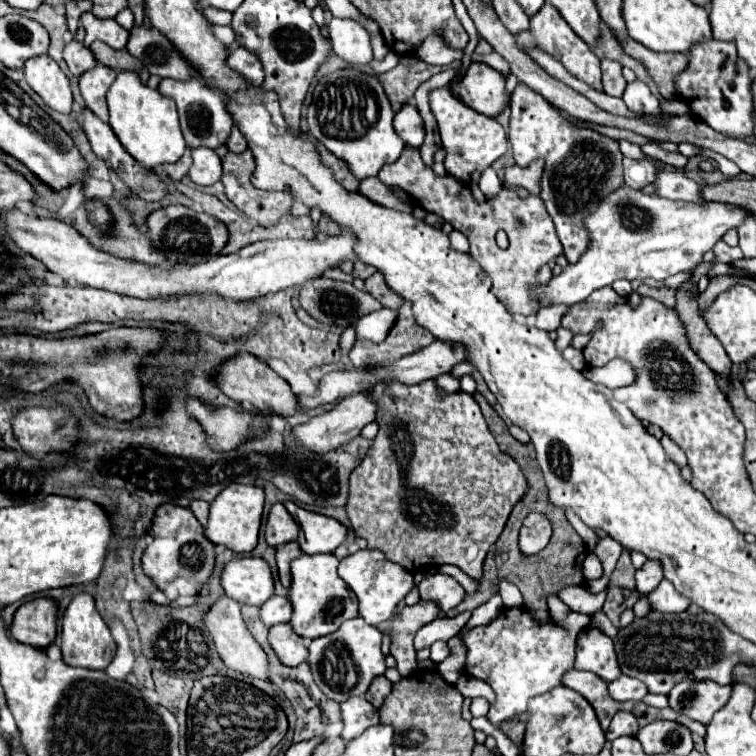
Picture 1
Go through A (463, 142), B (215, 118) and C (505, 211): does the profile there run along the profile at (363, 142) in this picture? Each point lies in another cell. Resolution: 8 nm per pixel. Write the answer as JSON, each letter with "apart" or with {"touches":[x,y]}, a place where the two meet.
{"A":"apart","B":"apart","C":{"touches":[390,163]}}

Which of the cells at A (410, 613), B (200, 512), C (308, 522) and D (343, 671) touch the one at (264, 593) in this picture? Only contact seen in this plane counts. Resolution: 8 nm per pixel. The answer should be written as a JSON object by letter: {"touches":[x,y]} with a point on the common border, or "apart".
{"A":"apart","B":"apart","C":"apart","D":"apart"}

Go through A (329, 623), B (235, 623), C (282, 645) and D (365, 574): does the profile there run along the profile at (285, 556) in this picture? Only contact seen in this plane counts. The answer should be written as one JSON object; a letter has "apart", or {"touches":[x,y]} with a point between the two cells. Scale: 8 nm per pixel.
{"A":{"touches":[290,570]},"B":"apart","C":"apart","D":"apart"}

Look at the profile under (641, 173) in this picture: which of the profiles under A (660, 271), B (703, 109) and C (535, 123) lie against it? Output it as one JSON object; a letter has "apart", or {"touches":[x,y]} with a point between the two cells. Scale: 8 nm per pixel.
{"A":{"touches":[631,187]},"B":"apart","C":{"touches":[622,170]}}

